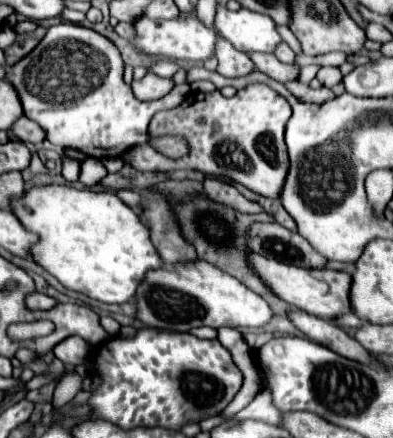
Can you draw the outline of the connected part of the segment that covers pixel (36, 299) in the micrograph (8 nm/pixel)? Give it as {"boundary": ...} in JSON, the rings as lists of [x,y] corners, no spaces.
{"boundary":[[[36,292],[36,294],[32,294],[32,296],[28,296],[28,308],[36,308],[36,310],[50,310],[50,308],[54,308],[58,302],[54,300],[54,298],[50,298],[50,296],[46,296],[46,294],[40,294],[40,292]]]}

